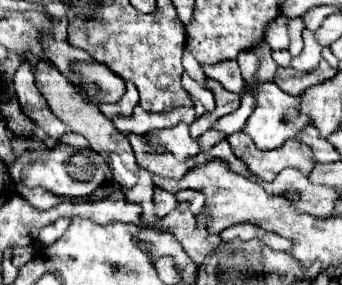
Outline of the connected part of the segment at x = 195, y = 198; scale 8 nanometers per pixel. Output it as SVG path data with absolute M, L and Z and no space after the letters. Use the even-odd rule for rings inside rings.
M188 189L188 191L180 191L180 193L176 195L176 199L178 199L178 201L190 201L190 203L196 205L198 209L204 205L204 195L202 195L200 191L192 191L192 189Z

